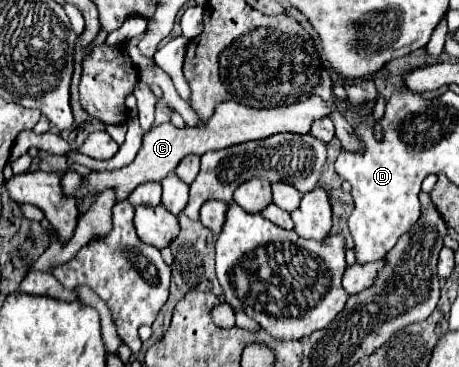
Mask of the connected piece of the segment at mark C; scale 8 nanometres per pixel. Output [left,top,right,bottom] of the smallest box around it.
[62,97,376,201]

